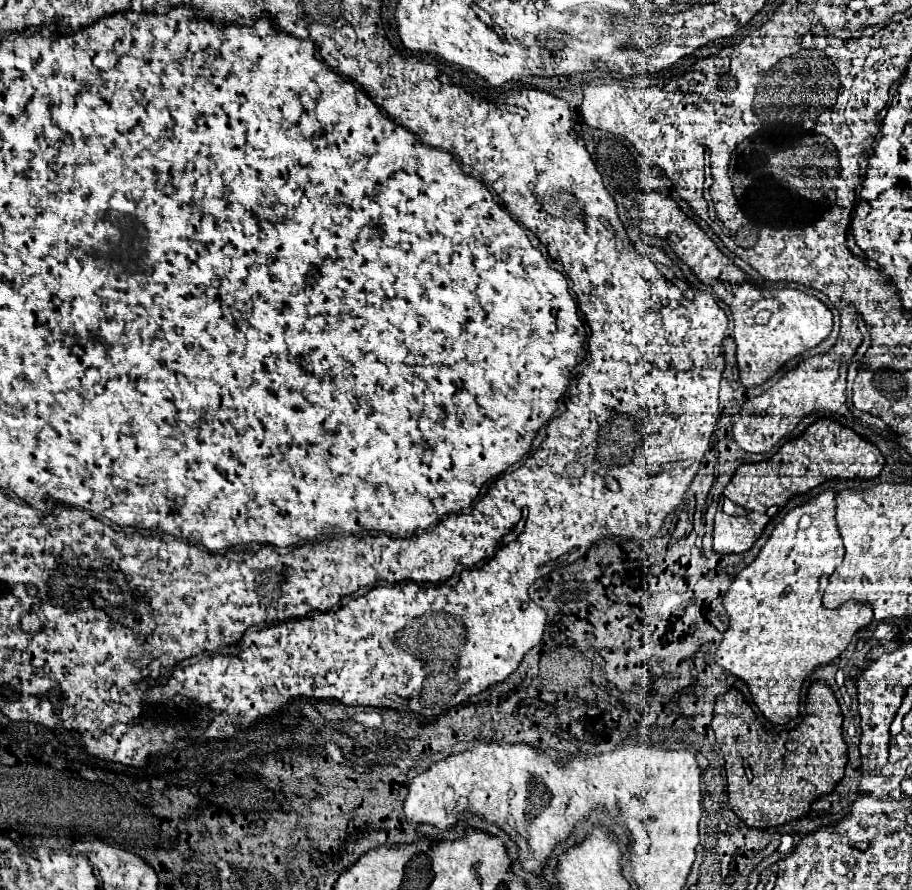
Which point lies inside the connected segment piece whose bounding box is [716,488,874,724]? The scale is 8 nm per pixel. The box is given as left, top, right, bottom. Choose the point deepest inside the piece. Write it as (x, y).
(779, 631)

